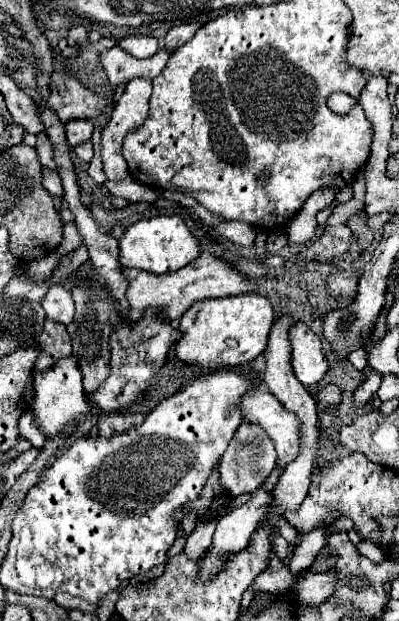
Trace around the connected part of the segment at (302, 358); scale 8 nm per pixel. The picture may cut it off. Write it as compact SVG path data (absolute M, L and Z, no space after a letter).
M295 323L291 331L291 345L293 345L293 371L295 377L305 385L313 387L321 383L325 373L329 371L329 363L321 345L321 339L305 325L305 323Z

